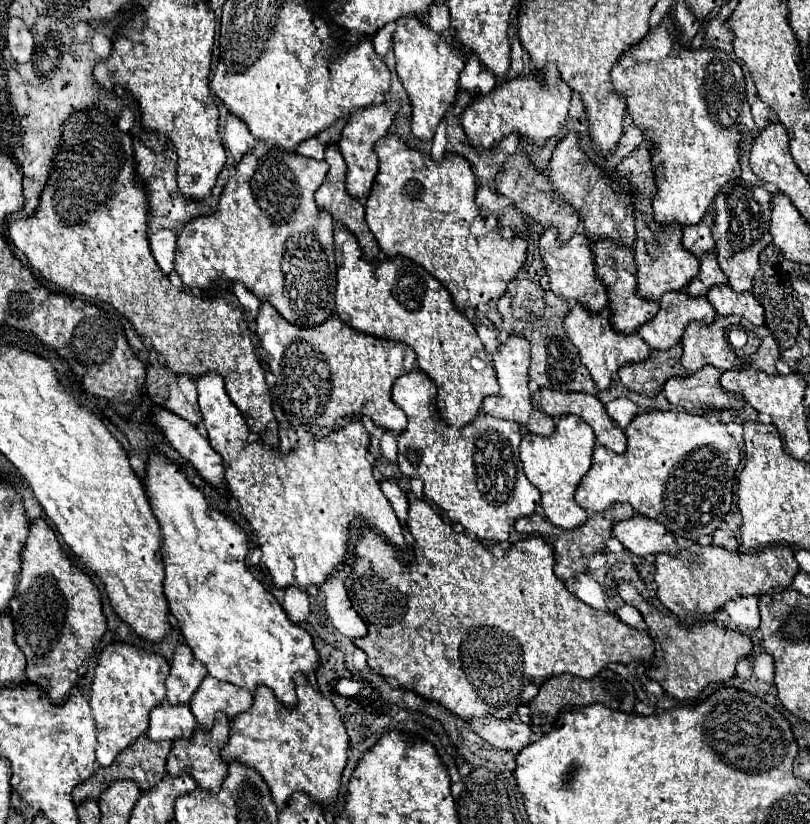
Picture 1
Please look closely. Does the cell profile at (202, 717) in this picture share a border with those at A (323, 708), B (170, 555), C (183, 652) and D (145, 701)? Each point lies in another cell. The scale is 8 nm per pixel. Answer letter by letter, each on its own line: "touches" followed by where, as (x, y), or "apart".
A: touches (246, 710)
B: touches (231, 683)
C: touches (197, 687)
D: apart

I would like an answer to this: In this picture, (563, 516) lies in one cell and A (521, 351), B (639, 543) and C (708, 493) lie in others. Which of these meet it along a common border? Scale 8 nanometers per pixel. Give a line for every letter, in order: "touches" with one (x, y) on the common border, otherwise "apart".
A: touches (540, 433)
B: apart
C: touches (580, 481)

